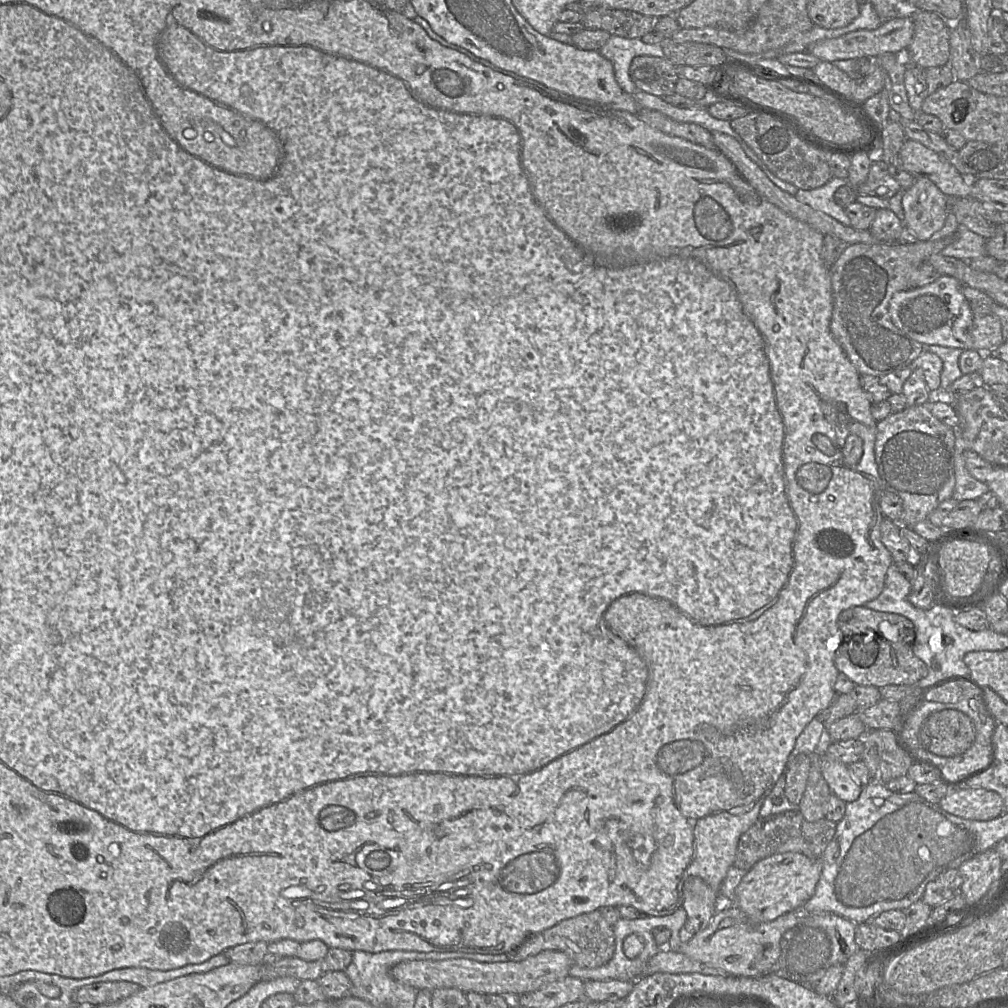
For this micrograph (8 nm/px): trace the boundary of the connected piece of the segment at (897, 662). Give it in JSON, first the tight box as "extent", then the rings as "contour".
{"extent":[834,606,927,688],"contour":[[[855,606],[843,610],[838,616],[837,623],[841,631],[841,643],[835,651],[834,663],[838,671],[847,675],[855,684],[878,688],[887,685],[916,686],[921,679],[927,676],[927,665],[913,652],[915,628],[908,618],[896,613]]]}

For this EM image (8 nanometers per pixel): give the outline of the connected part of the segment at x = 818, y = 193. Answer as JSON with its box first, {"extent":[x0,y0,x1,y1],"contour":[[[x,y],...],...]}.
{"extent":[794,177,850,226],"contour":[[[832,177],[826,184],[812,190],[798,190],[794,197],[814,210],[821,211],[845,226],[850,226],[850,219],[844,208],[834,201],[836,190],[848,184],[847,179]]]}

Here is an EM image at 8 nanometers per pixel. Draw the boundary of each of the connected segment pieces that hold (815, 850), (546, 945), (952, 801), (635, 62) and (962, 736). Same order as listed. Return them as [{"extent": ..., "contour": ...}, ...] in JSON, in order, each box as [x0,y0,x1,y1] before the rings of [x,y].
[{"extent":[734,810,837,871],"contour":[[[799,810],[786,811],[761,818],[739,839],[734,866],[749,871],[757,862],[774,854],[798,852],[811,859],[820,859],[833,839],[837,823],[827,818],[810,822]]]},{"extent":[510,910,615,968],"contour":[[[599,910],[563,920],[557,925],[528,937],[518,950],[510,952],[510,961],[519,962],[545,950],[561,951],[567,954],[574,965],[583,968],[597,968],[608,963],[615,952],[613,926],[608,924]]]},{"extent":[938,787,1004,821],"contour":[[[953,787],[938,804],[950,814],[978,821],[992,820],[1004,813],[1002,797],[981,787]]]},{"extent":[629,55,677,97],"contour":[[[641,55],[633,58],[629,74],[637,90],[666,97],[675,93],[677,67],[665,57]]]},{"extent":[921,709,975,757],"contour":[[[945,709],[929,715],[921,725],[921,746],[941,757],[956,757],[966,752],[975,741],[975,727],[965,713]]]}]

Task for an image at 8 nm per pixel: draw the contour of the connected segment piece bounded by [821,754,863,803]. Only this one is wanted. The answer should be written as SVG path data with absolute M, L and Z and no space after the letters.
M823 754L821 755L821 771L831 794L846 803L858 799L863 786L853 777L846 764Z

